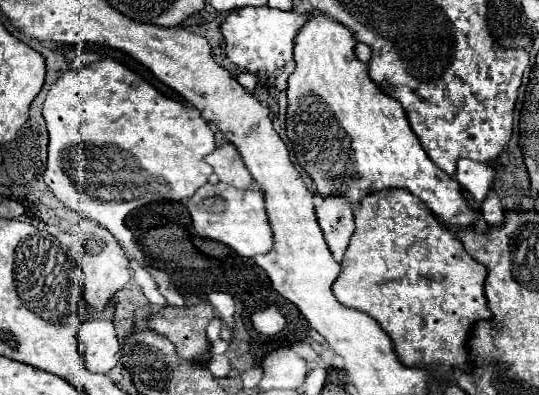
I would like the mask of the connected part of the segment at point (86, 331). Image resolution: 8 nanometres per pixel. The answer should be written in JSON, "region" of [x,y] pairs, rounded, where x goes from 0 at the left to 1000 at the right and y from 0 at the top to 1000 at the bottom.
{"region":[[[161,810],[147,835],[147,891],[165,942],[199,947],[221,911],[221,861],[206,810]]]}

